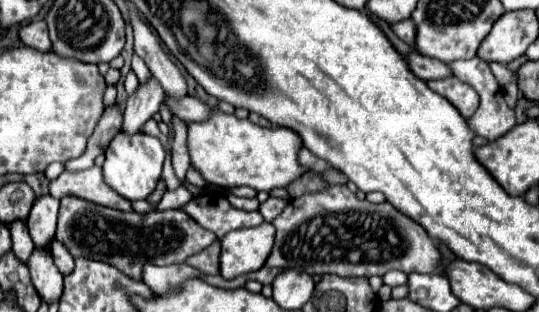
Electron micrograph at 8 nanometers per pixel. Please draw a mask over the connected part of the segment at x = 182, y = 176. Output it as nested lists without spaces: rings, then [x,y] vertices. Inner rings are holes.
[[[172,116],[172,126],[174,126],[174,138],[172,138],[172,164],[174,164],[174,174],[178,180],[182,180],[182,186],[188,188],[194,196],[198,194],[198,188],[186,182],[186,170],[190,168],[190,156],[188,156],[188,124],[182,122],[180,118]]]

